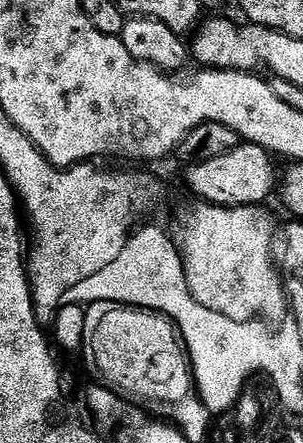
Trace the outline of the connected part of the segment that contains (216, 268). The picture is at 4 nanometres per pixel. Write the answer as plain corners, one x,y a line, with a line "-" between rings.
204,202
199,212
187,220
187,272
191,272
191,288
203,304
227,312
227,316
251,316
251,312
279,313
283,304
279,296
279,284
275,284
275,272
267,260
267,244
271,244
271,220
267,220
268,209
263,206
254,208
222,208

